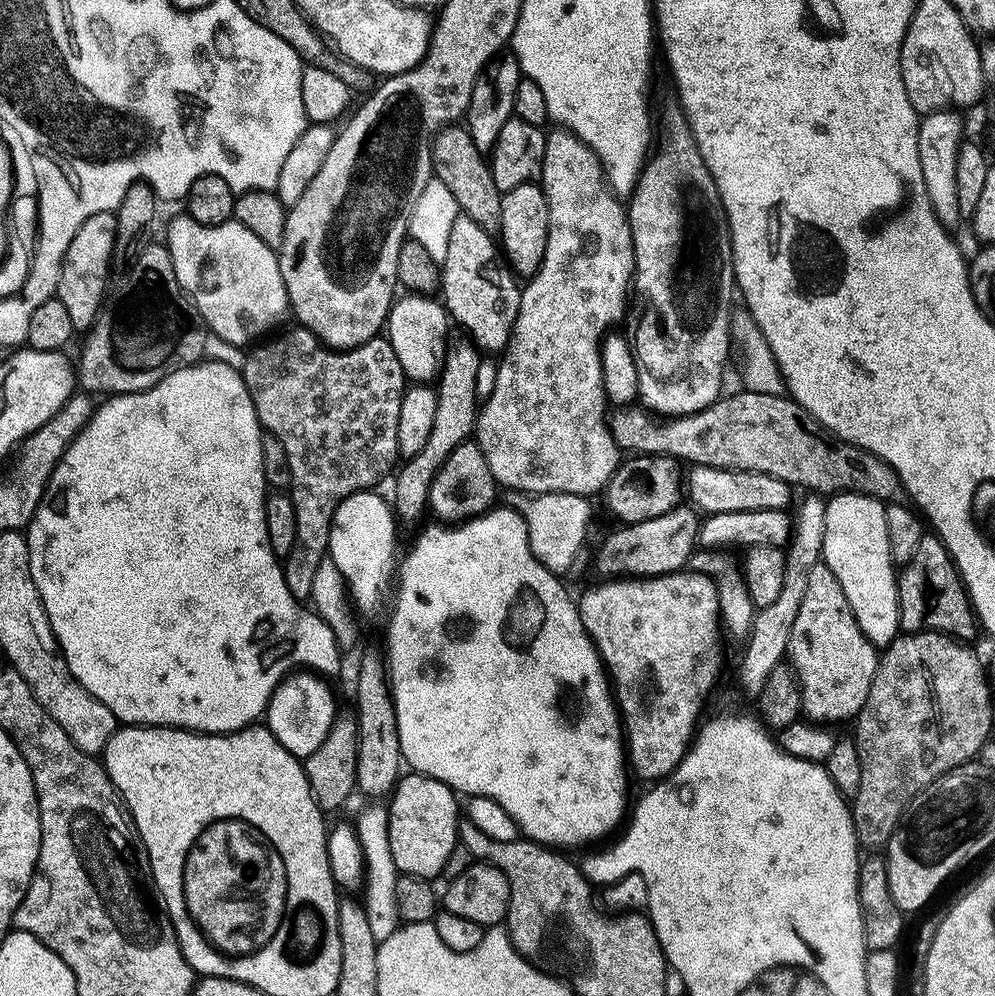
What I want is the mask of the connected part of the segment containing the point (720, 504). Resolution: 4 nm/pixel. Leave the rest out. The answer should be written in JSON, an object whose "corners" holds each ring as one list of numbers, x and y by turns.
{"corners":[[693,467,686,484,686,492,690,500,692,496,691,503,701,513,717,516,718,514,750,514,750,510,791,509,794,488,766,474]]}

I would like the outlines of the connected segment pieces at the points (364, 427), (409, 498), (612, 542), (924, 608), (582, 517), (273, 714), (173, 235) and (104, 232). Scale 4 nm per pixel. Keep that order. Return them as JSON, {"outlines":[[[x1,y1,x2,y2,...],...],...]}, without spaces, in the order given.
{"outlines":[[[295,327,257,343,245,355,242,375,261,428,279,438,286,448,290,474,293,475,290,495,294,508,298,510,298,542,294,542,294,550,286,558,284,577,286,586,290,586,290,594,308,602,314,594,314,578,318,578,318,570,322,570,329,559,334,518,342,502,354,494,380,486,376,484,382,483,388,475,391,477,401,463,398,428,406,377,402,362,398,362,398,354,394,354,394,346,387,338,377,338,360,348,338,352,326,347,309,328]],[[465,342,457,350,455,347,455,350,445,357,438,380,439,404,438,415,434,421,434,434,430,434,430,442,426,442,422,454,411,457,395,477,397,480,394,511,403,523,405,520,408,524,416,524,424,515,426,517,429,515,428,499,438,470,446,466,446,458,450,458,450,454,454,454,458,446,469,443,477,435,477,424,480,418,480,401,477,396,478,370,482,361,481,355,478,355,480,354,477,347,470,342]],[[681,506,670,510,670,514,662,514,662,518,650,518,650,522,630,524,621,527,600,548,596,556,596,572,600,578,635,578,637,580,653,580,655,576,673,576,675,572,683,572,689,567,689,560,697,551,700,542,700,526,702,516,695,507]],[[935,534,925,535,918,554,903,565,898,576,900,586,901,633,940,632,961,642,972,642,978,632,978,617,973,609,964,580,948,548]],[[542,494,525,499,521,513,530,534,531,550,539,561,559,576,575,564,584,543,588,540,588,527,592,524,589,497,568,494]],[[301,670,284,681,268,707,267,727,301,762,307,762,320,749,322,742,330,738,330,730,337,722,336,696,328,684,331,683,325,677]],[[181,214,168,228,166,247,172,256,178,282,192,297,192,302,211,335,222,338,228,344,252,346,275,333,281,327,279,324,290,316,288,291,282,278,279,255,256,234,246,230,246,226,233,222,211,228,202,226,187,214]],[[116,212,94,214,94,218,90,218,78,234,74,234,74,242,70,242,70,250,64,257,58,298,70,313,70,319,74,321,77,333,91,332,105,307,104,295,108,292,108,279,112,276,116,259,118,226]]]}

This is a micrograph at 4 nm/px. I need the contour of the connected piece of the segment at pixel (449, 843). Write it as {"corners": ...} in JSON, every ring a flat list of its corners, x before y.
{"corners":[[408,774,396,785,388,808,388,833,397,873,429,882,435,881,435,876,438,878,444,876,446,862,450,862,450,854,454,854,460,838,462,817,460,817,460,804,456,800,459,800,457,793,429,776]]}

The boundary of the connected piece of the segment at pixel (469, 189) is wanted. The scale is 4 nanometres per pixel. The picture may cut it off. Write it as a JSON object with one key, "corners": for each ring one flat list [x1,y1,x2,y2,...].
{"corners":[[456,126,451,129,452,140,437,139,432,145,432,167,435,179,441,180,454,194,463,215,474,218,478,226,488,232,499,233,502,222,502,202,504,197,494,182,494,174,486,159,485,153,474,146,474,138,469,134,467,127]]}

